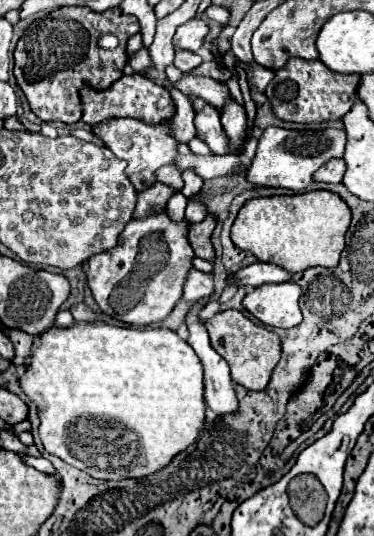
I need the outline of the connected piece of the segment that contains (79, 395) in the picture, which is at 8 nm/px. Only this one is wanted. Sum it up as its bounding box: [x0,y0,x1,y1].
[18,322,204,480]

